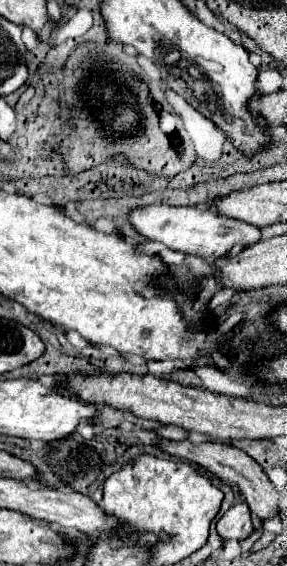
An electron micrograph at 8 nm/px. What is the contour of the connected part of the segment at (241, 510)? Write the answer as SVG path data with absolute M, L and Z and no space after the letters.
M238 502L234 504L216 524L216 530L220 534L222 540L246 540L252 532L252 520L250 520L250 510L246 506L246 502Z

